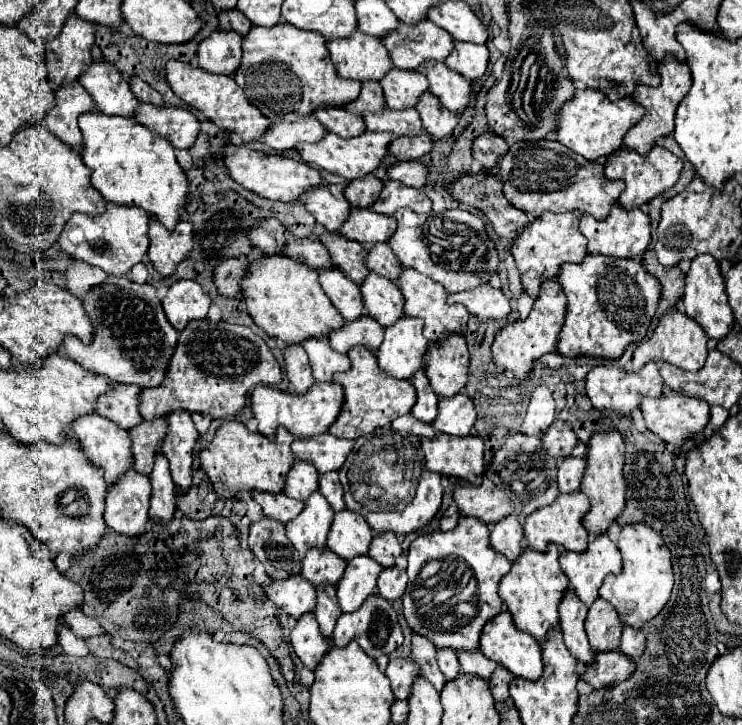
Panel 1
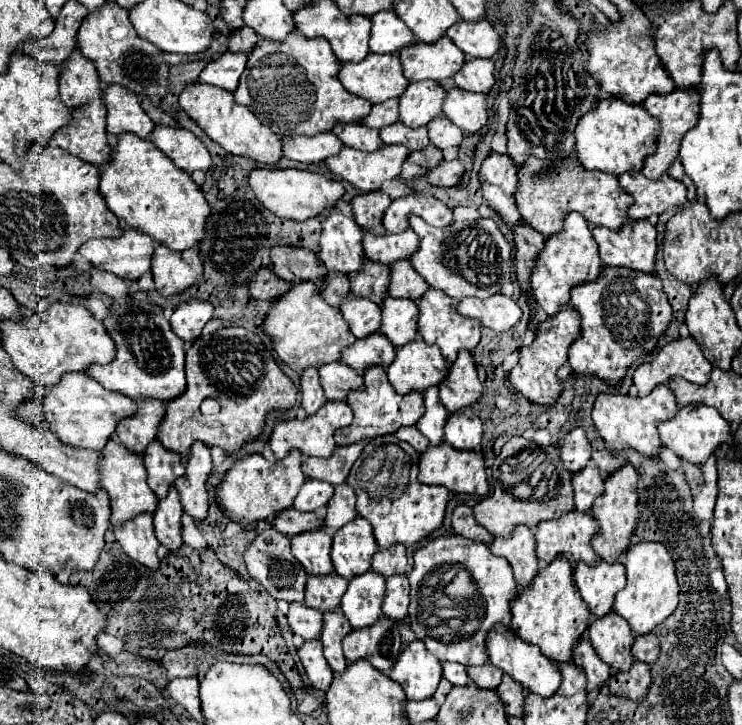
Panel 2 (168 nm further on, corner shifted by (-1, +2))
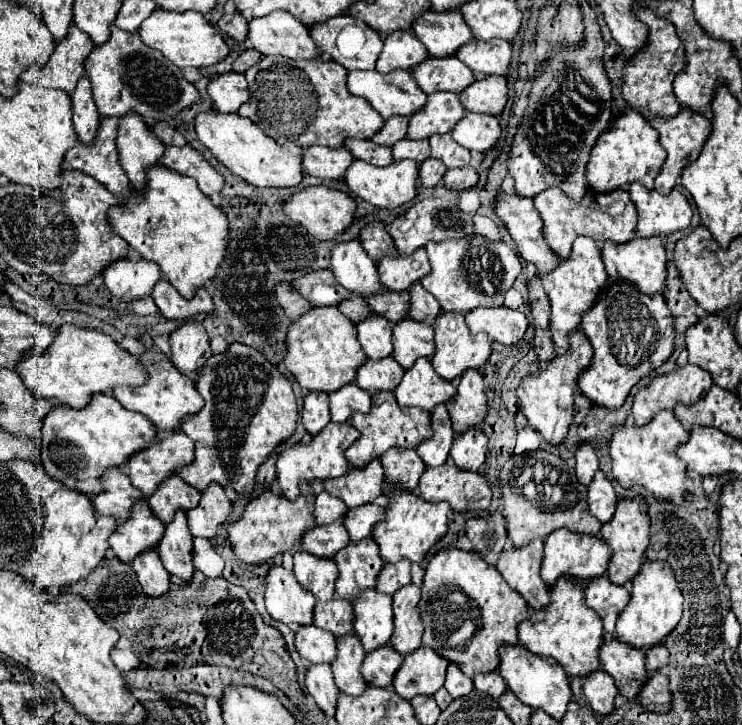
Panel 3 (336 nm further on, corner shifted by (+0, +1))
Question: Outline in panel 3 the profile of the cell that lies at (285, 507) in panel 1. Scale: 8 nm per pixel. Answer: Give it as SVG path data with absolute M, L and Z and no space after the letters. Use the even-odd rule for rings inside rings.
M342 521L312 527L300 537L300 547L304 551L318 555L318 557L328 557L328 559L332 559L334 553L340 551L340 547L346 547L348 543L350 543L350 537Z

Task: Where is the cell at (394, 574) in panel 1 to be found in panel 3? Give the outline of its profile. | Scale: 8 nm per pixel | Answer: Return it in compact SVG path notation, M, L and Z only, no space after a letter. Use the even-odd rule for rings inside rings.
M406 585L394 593L394 633L390 645L400 653L408 655L422 645L424 625L418 611L420 601L420 587Z

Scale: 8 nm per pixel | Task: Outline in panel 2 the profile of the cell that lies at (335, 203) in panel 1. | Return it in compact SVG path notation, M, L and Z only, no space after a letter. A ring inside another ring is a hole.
M339 208L329 210L323 232L321 232L321 250L319 256L327 270L351 274L363 270L365 252L361 246L361 234L357 222L351 216L343 216Z

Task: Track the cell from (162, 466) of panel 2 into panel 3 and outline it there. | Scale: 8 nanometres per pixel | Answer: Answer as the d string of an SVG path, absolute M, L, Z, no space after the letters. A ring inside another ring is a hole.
M168 475L156 491L148 497L150 509L156 513L156 517L164 523L168 523L176 509L188 511L190 507L196 507L200 501L200 491L190 487L184 479L178 475Z

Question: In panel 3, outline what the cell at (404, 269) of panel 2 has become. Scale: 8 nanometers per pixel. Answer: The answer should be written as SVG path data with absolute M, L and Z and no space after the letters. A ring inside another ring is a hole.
M414 283L410 289L410 309L408 315L412 319L424 319L426 323L432 325L432 319L436 319L436 315L440 313L440 303L436 303L436 299L424 289L420 287L420 283Z

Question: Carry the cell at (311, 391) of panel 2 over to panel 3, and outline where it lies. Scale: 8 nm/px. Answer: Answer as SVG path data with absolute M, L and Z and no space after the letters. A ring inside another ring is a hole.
M310 391L304 397L304 407L302 407L302 421L304 427L310 435L316 435L316 431L324 429L330 421L330 411L328 411L328 393L324 391Z

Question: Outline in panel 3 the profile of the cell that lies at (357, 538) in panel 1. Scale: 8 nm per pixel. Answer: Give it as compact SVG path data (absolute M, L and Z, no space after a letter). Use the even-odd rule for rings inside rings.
M364 537L358 543L346 545L336 553L334 561L338 565L336 593L350 601L354 601L356 593L374 587L376 575L382 567L382 557L372 537Z

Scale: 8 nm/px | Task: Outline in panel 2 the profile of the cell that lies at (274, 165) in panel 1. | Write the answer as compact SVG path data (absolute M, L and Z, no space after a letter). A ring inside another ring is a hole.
M257 168L249 176L249 186L261 200L261 204L277 214L279 218L293 218L295 222L305 222L309 218L327 214L345 194L345 188L337 180L329 180L323 174L307 172L307 170L277 170L277 168Z

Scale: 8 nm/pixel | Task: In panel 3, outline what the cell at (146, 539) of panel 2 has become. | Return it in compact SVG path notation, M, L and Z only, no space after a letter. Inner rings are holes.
M156 549L142 551L140 555L136 555L132 559L130 565L136 571L138 581L140 581L146 595L158 597L158 595L168 591L170 577L168 577L168 571L164 569L164 565L160 563L160 557L158 557Z

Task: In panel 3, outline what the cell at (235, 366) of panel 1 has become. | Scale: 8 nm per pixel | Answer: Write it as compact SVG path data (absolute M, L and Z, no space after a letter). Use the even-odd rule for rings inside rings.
M232 343L224 353L214 353L204 361L204 367L198 369L196 391L204 397L206 405L200 409L200 413L182 419L182 431L194 441L194 461L180 467L178 475L198 491L202 491L210 481L216 481L232 487L236 493L244 491L242 495L248 495L254 489L258 465L266 461L268 453L272 453L272 449L280 441L288 439L296 429L298 405L292 383L280 375L280 371L264 357L264 353L244 343Z

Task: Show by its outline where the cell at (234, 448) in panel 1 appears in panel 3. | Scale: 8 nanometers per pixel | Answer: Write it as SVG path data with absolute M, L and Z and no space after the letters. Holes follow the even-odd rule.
M304 481L300 483L300 495L292 501L272 491L270 487L264 487L258 497L248 501L240 519L228 525L228 541L232 543L232 549L240 559L256 565L270 563L276 555L292 547L298 547L300 535L316 525L316 521L312 519L312 507L314 493L310 491L310 485Z

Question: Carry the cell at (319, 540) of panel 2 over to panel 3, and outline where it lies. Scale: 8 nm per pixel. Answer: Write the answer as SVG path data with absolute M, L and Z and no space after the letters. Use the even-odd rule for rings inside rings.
M306 551L294 553L294 573L304 589L316 595L320 601L334 597L336 563L326 557L316 557Z

